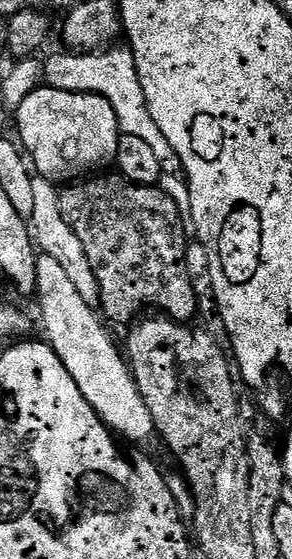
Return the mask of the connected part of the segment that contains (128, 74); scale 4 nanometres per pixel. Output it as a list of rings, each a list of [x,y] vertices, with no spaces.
[[[111,46],[106,50],[94,52],[76,52],[74,50],[62,50],[55,52],[43,64],[43,76],[46,87],[65,90],[66,92],[87,92],[90,96],[100,96],[113,106],[113,114],[117,114],[120,133],[124,136],[133,134],[142,138],[157,154],[157,162],[161,162],[164,173],[178,173],[181,165],[173,146],[161,132],[157,122],[150,114],[150,108],[145,100],[145,94],[141,88],[139,75],[135,69],[135,55],[130,47]]]

